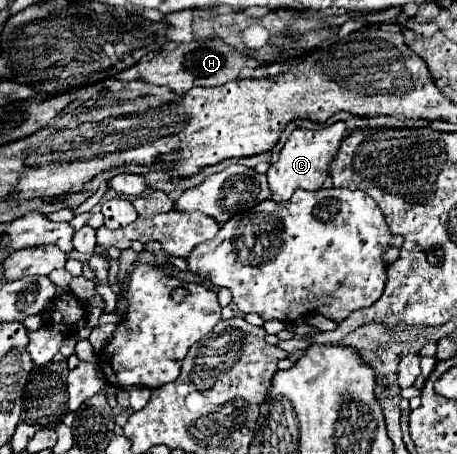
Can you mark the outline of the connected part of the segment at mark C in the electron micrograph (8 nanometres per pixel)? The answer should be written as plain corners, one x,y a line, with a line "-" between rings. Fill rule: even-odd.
336,121
330,127
318,129
318,131
310,131
310,129
294,129
292,135
288,137
286,145
280,151
280,157
274,165
270,165
266,177
272,189
272,199
274,201
288,201
292,197
292,193
296,189
308,189
308,191
316,191
322,187
324,179
328,177
328,163
332,161
332,157
336,155
340,141
346,137
346,123
344,121

